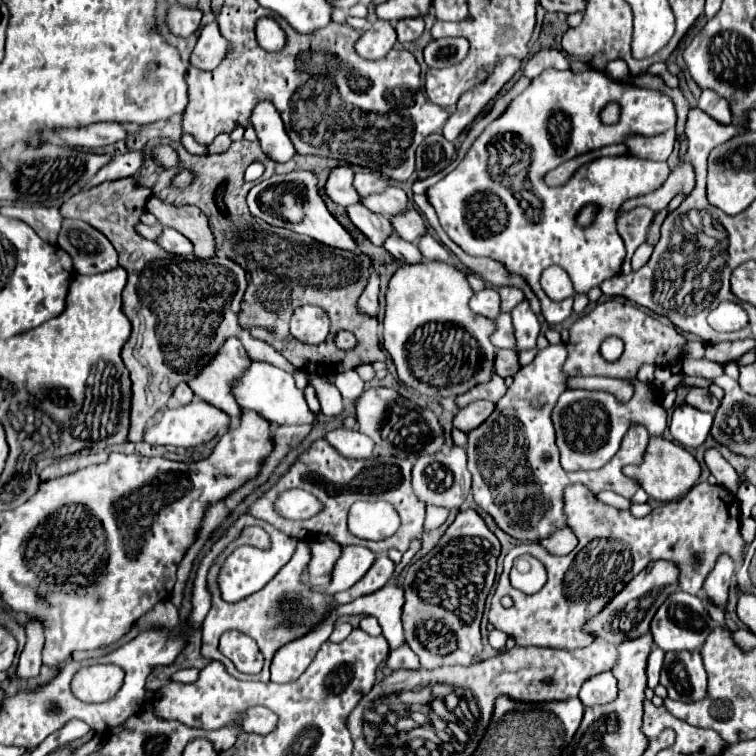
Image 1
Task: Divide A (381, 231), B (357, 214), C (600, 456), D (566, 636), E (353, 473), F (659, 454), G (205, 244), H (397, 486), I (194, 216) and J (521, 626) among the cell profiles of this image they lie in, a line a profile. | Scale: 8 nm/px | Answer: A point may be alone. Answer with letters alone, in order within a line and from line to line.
A B
C
D J
E H
F
G I

